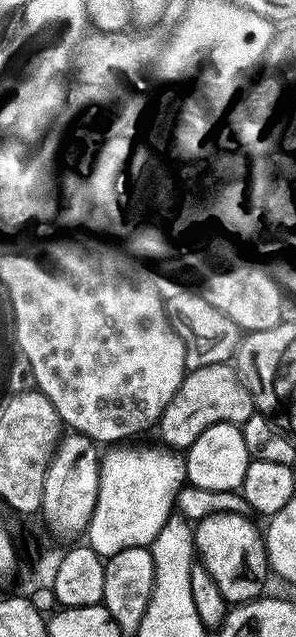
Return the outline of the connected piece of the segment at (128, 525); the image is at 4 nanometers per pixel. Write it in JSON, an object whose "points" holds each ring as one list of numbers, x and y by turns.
{"points":[[125,448,106,449,100,459,97,503,87,531,87,545,105,560,127,548,148,547,174,513,177,494,187,482,185,463,176,453,121,449]]}

